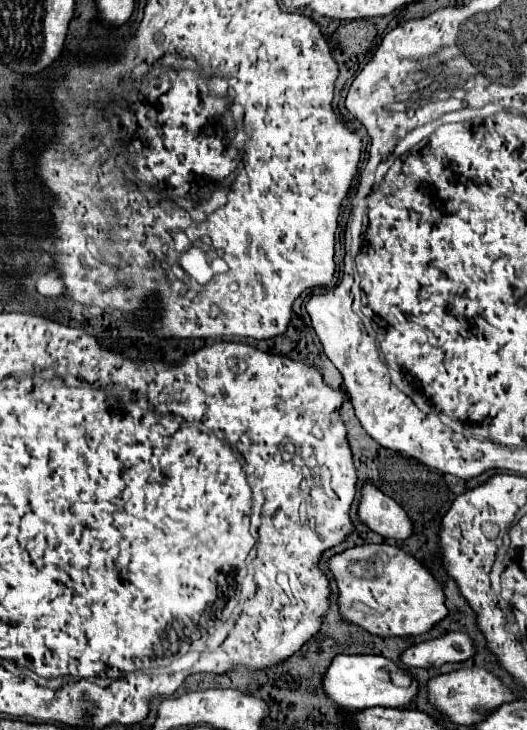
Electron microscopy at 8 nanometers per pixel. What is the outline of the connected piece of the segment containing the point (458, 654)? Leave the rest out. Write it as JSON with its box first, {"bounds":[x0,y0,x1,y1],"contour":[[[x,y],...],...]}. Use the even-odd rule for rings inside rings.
{"bounds":[399,633,473,667],"contour":[[[447,633],[405,649],[399,657],[399,663],[405,667],[439,667],[443,663],[465,661],[471,655],[473,643],[465,633]]]}

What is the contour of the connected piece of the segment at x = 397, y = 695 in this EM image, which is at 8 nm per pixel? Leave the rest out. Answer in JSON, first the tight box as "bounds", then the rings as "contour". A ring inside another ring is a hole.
{"bounds":[321,655,417,709],"contour":[[[337,655],[327,671],[323,673],[321,687],[325,695],[347,709],[367,709],[367,707],[405,707],[415,699],[417,683],[409,687],[399,687],[393,683],[391,675],[399,673],[399,665],[379,657],[379,655]]]}

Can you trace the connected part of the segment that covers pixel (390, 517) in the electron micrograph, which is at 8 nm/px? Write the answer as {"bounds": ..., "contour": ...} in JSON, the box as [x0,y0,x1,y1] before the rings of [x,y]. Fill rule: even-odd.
{"bounds":[357,481,413,539],"contour":[[[365,481],[361,487],[357,517],[363,525],[381,537],[407,539],[413,529],[405,511],[391,497],[373,487],[371,481]]]}

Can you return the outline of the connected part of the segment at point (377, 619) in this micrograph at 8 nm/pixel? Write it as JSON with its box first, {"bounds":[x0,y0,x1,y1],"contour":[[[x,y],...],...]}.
{"bounds":[327,545,447,635],"contour":[[[359,545],[345,549],[327,561],[337,589],[339,613],[373,635],[421,635],[447,615],[445,597],[431,573],[409,553],[391,545]]]}

